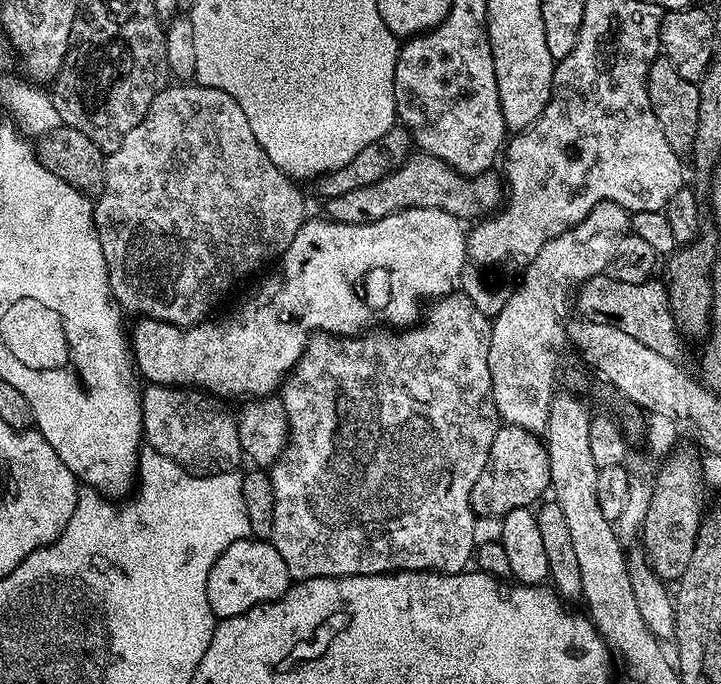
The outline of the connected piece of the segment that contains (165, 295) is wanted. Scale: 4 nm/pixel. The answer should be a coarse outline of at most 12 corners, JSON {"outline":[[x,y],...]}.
{"outline":[[176,82],[94,200],[112,299],[190,328],[303,226],[230,94]]}

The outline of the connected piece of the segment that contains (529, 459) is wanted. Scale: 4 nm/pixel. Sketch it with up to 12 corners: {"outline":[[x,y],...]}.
{"outline":[[496,429],[470,494],[477,516],[504,517],[550,488],[548,445]]}

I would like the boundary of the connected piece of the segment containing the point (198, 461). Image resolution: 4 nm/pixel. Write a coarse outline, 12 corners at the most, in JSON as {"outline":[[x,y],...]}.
{"outline":[[148,384],[147,445],[193,474],[234,472],[237,417],[195,388]]}

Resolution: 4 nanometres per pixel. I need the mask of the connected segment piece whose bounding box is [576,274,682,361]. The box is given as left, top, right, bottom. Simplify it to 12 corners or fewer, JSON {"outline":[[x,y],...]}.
{"outline":[[659,279],[579,285],[576,308],[679,361],[682,333]]}

